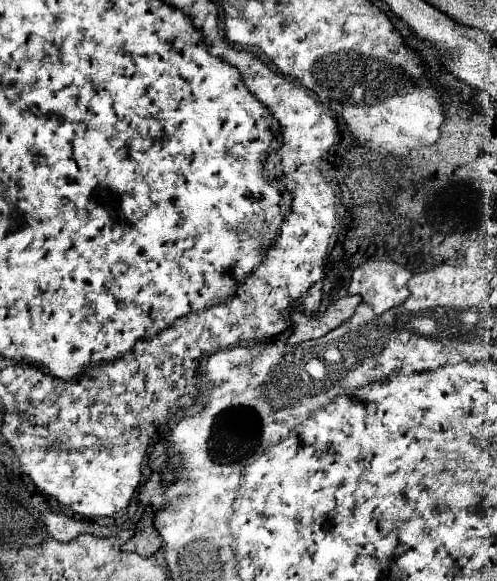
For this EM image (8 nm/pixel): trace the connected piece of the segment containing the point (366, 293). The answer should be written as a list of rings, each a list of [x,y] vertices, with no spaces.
[[[367,261],[353,271],[349,293],[361,295],[377,315],[401,305],[407,297],[411,271],[393,261]]]

